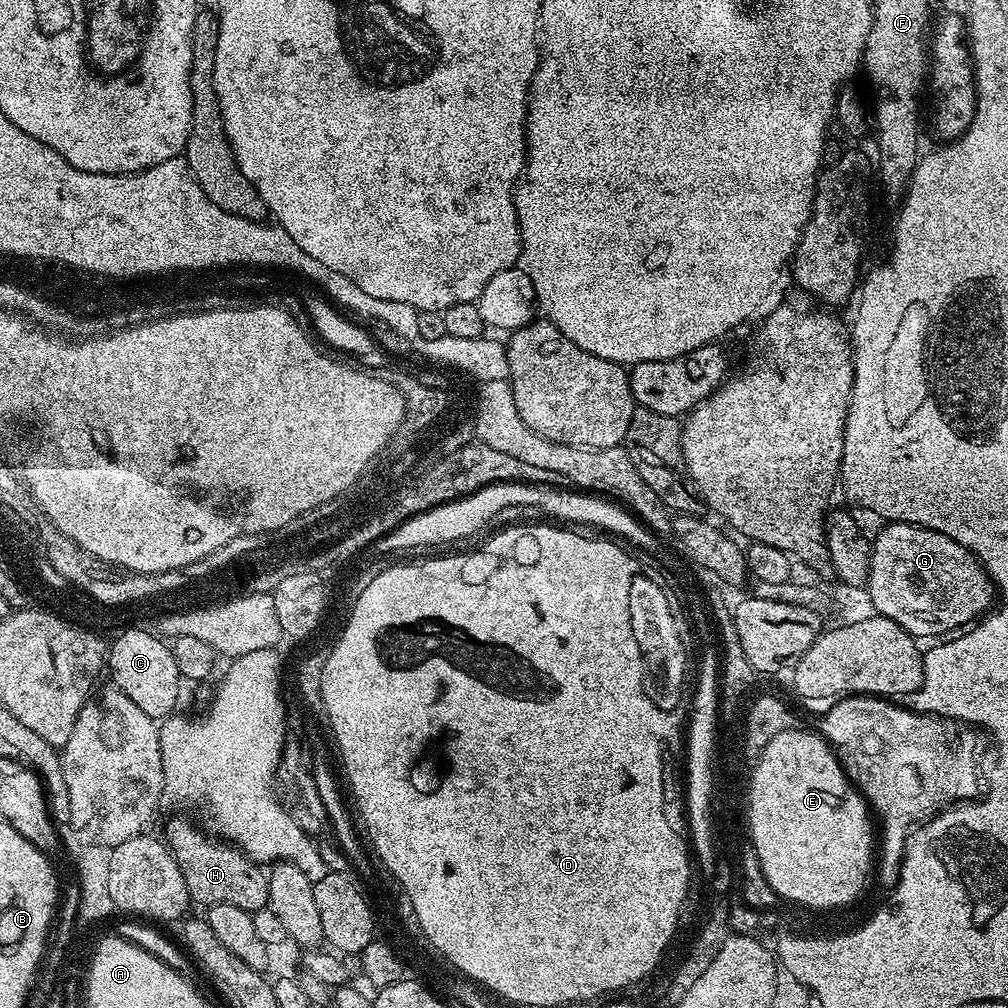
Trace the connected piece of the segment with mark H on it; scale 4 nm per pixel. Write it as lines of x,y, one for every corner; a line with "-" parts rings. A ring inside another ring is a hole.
176,814
180,816
176,816
172,821
169,822
168,825
165,826
164,832
162,831
163,839
166,841
169,848
172,850
172,857
176,859
178,862
178,870
182,870
182,878
186,878
186,890
188,891
188,899
191,901
193,905
196,904
204,904
203,907
205,909
213,908
214,906
218,906
219,904
225,904
226,906
238,906
238,910
246,910
247,912
257,912
258,910
262,910
263,908
268,907
268,872
265,871
263,867
257,861
250,859
250,857
244,855
243,852
240,851
239,848
236,847
235,844
231,842
225,842
223,839
217,838
215,835
209,834
207,831
195,828
194,825
191,824
190,821
187,820
187,815
184,814

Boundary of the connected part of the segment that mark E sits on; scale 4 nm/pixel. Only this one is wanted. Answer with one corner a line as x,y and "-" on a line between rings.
799,728
790,729
788,732
778,734
778,738
770,738
768,745
760,749
760,756
746,785
748,831
751,833
756,857
760,860
762,874
781,901
791,902
793,905
803,906
809,910
840,908
843,904
850,903
863,890
864,883
870,880
870,873
874,868
874,820
864,797
852,787
852,781
848,779
843,764
837,760
836,753
832,751
828,741
815,731
812,731
813,733
806,731

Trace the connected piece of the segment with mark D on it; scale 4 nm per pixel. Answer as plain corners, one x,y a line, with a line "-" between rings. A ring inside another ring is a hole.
520,528
520,529
518,529
518,531
517,531
517,532
514,532
514,531
511,531
511,530
500,530
500,531
497,531
497,532
496,532
496,533
495,533
495,538
496,538
496,541
495,541
495,542
493,542
493,543
492,543
492,545
491,545
491,546
490,546
490,547
488,547
488,549
487,549
487,550
485,550
485,551
484,551
484,560
470,560
470,564
466,564
466,562
452,562
452,560
444,560
444,561
442,561
442,566
440,566
440,568
396,568
396,576
388,576
388,575
386,575
386,573
384,573
384,571
383,571
383,570
380,570
380,571
377,571
377,572
376,572
376,573
375,573
375,575
373,575
373,576
372,576
372,577
371,577
371,579
369,579
369,586
368,586
368,587
367,587
367,592
365,592
365,594
364,594
364,596
363,596
363,597
362,597
362,598
361,598
361,599
360,599
360,600
359,600
359,602
356,602
356,603
355,603
355,609
354,609
354,611
353,611
353,612
349,612
349,613
347,613
347,616
346,616
346,619
345,619
345,620
348,620
348,621
346,621
346,622
345,622
345,624
344,624
344,629
342,629
342,630
341,630
341,632
340,632
340,637
338,637
338,638
337,638
337,640
336,640
336,645
334,645
334,646
333,646
333,648
332,648
332,653
330,653
330,654
329,654
329,656
327,656
327,655
325,655
325,656
324,656
324,657
323,657
323,660
322,660
322,667
323,667
323,666
324,666
324,669
322,669
322,670
321,670
321,672
320,672
320,675
318,675
318,681
319,681
319,682
320,682
320,684
321,684
321,702
322,702
322,703
324,703
324,713
323,713
323,715
324,715
324,716
325,716
325,717
326,717
326,724
327,724
327,726
328,726
328,724
329,724
329,726
330,726
330,727
332,727
332,736
333,736
333,738
334,738
334,739
336,739
336,744
337,744
337,746
338,746
338,747
340,747
340,760
341,760
341,762
342,762
342,763
344,763
344,772
345,772
345,774
346,774
346,775
348,775
348,784
349,784
349,786
350,786
350,787
352,787
352,796
353,796
353,798
354,798
354,799
356,799
356,808
357,808
357,810
358,810
358,811
360,811
360,820
361,820
361,822
362,822
362,823
364,823
364,824
365,824
365,826
366,826
366,827
368,827
368,830
366,830
366,836
367,836
367,838
369,838
369,839
370,839
370,840
371,840
371,841
377,841
377,842
378,842
378,847
379,847
379,849
380,849
380,856
383,856
383,857
385,857
385,858
386,858
386,861
387,861
387,865
389,865
389,866
392,866
392,867
393,867
393,869
394,869
394,871
395,871
395,874
396,874
396,881
395,881
395,883
396,883
396,884
397,884
397,885
398,885
398,888
399,888
399,891
400,891
400,892
401,892
401,893
403,893
403,892
405,892
405,891
406,891
406,890
411,890
411,892
412,892
412,900
413,900
413,901
414,901
414,902
415,902
415,903
416,903
416,904
417,904
417,905
418,905
418,911
419,911
419,912
420,912
420,920
428,920
428,936
436,936
436,944
444,944
444,952
452,952
452,960
460,960
460,968
465,968
465,969
466,969
466,970
474,970
474,974
477,974
477,975
478,975
478,976
481,976
481,977
482,977
482,978
483,978
483,980
485,980
485,982
487,982
487,983
488,983
488,984
495,984
495,985
500,985
500,987
501,987
501,991
502,991
502,992
509,992
509,994
514,994
514,995
515,995
515,996
516,996
516,1000
532,1000
532,1002
533,1002
533,1003
535,1003
535,1004
552,1004
552,1000
560,1000
560,999
569,999
569,998
570,998
570,997
571,997
571,996
588,996
588,992
600,992
600,991
601,991
601,990
602,990
602,989
604,989
604,988
616,988
616,984
628,984
628,980
636,980
636,976
644,976
644,972
648,972
648,968
652,968
652,960
656,960
656,956
660,956
660,948
664,948
664,943
665,943
665,942
666,942
666,941
668,941
668,932
672,932
672,920
676,920
676,908
680,908
680,896
684,896
684,876
688,876
688,868
684,868
684,847
682,847
682,838
678,838
678,836
672,836
672,835
671,835
671,833
670,833
670,832
668,832
668,827
667,827
667,825
666,825
666,824
665,824
665,822
664,822
664,814
663,814
663,810
664,810
664,796
663,796
663,794
661,794
661,793
660,793
660,759
661,759
661,758
662,758
662,757
664,757
664,751
665,751
665,749
667,749
667,748
668,748
668,747
669,747
669,746
672,746
672,745
675,745
675,744
676,744
676,743
674,743
674,742
675,742
675,740
676,740
676,734
677,734
677,733
678,733
678,735
679,735
679,734
680,734
680,733
681,733
681,730
682,730
682,716
681,716
681,720
680,720
680,712
679,712
679,708
680,708
680,695
682,695
682,694
683,694
683,692
684,692
684,650
686,650
686,648
685,648
685,645
684,645
684,644
680,644
680,643
678,643
678,641
676,641
676,622
675,622
675,623
671,623
671,622
670,622
670,618
669,618
669,616
668,616
668,608
667,608
667,607
666,607
666,606
665,606
665,604
664,604
664,603
663,603
663,602
662,602
662,597
661,597
661,596
660,596
660,591
658,591
658,590
654,590
654,586
653,586
653,585
652,585
652,584
651,584
651,582
646,582
646,581
644,581
644,577
645,577
645,575
643,575
643,576
640,576
640,575
639,575
639,574
638,574
638,563
636,563
636,562
634,562
634,560
631,560
631,558
630,558
630,557
628,557
628,556
624,556
624,552
623,552
623,550
622,550
622,549
620,549
620,548
619,548
619,546
620,546
620,547
621,547
621,545
620,545
620,544
619,544
619,543
616,543
616,542
613,542
613,541
612,541
612,540
611,540
611,539
608,539
608,538
606,538
606,539
604,539
604,541
602,541
602,542
601,542
601,543
600,543
600,544
592,544
592,540
588,540
588,539
587,539
587,538
582,538
582,537
581,537
581,536
564,536
564,535
563,535
563,534
561,534
561,533
560,533
560,531
558,531
558,530
554,530
554,528

